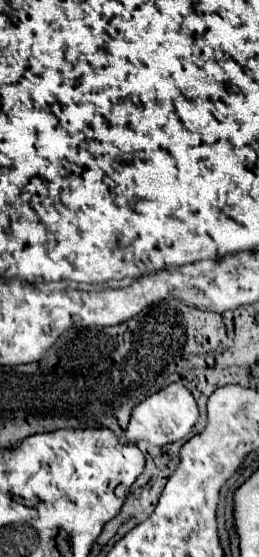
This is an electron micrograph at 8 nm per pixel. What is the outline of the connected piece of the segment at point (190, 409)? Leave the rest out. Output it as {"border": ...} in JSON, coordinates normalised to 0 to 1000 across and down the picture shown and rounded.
{"border":[[[656,688],[641,698],[618,698],[610,706],[579,709],[571,716],[556,716],[517,731],[494,759],[494,774],[486,774],[486,792],[525,795],[541,788],[564,788],[618,803],[618,799],[710,788],[757,756],[764,756],[764,727],[741,706],[695,688]]]}

